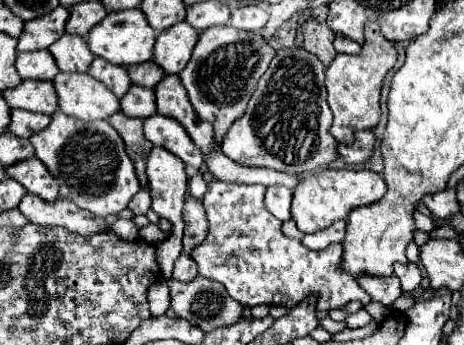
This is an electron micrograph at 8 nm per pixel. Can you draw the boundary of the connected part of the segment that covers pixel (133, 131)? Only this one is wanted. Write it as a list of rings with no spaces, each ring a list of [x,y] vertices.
[[[117,112],[117,114],[113,114],[109,118],[109,124],[121,134],[121,138],[123,138],[123,142],[127,146],[127,154],[135,164],[137,178],[139,178],[141,186],[147,188],[145,164],[147,164],[147,156],[149,156],[153,144],[143,134],[143,120],[141,118],[129,118],[123,112]]]

